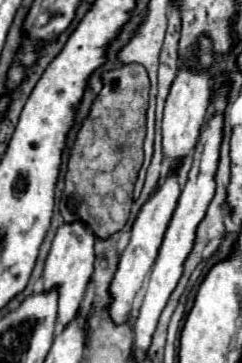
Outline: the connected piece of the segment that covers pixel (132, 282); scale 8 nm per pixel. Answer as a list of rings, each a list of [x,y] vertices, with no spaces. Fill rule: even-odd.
[[[178,162],[178,166],[172,170],[172,174],[168,174],[168,176],[162,178],[162,184],[146,200],[146,204],[138,212],[138,218],[136,218],[136,222],[132,226],[130,242],[128,242],[128,246],[122,252],[122,258],[120,258],[116,276],[114,276],[112,284],[110,284],[110,294],[114,298],[112,304],[110,304],[110,316],[112,316],[112,320],[116,324],[122,324],[122,320],[128,320],[128,314],[130,314],[132,302],[134,302],[134,296],[142,288],[142,282],[144,282],[148,270],[152,268],[152,264],[154,264],[154,260],[158,256],[158,248],[162,244],[164,232],[168,228],[168,222],[172,218],[172,212],[174,212],[176,202],[178,202],[178,196],[180,196],[180,184],[178,184],[180,166],[182,166],[182,162]]]

